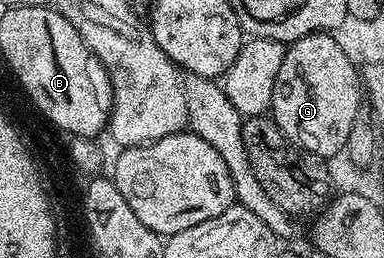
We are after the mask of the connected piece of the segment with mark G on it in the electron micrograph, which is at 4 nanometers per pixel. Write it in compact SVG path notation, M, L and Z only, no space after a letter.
M315 32L294 40L284 49L282 67L278 70L278 78L274 82L272 95L271 119L276 121L282 134L288 139L289 145L301 148L312 156L329 158L342 151L347 146L350 126L362 103L362 76L358 66L350 58L346 58L346 50L338 46L335 35L327 32Z

